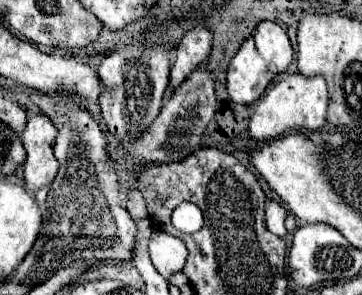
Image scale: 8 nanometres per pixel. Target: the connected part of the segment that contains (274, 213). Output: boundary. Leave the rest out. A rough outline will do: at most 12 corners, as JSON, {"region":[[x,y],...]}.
{"region":[[274,200],[266,202],[266,226],[286,238],[286,208]]}

